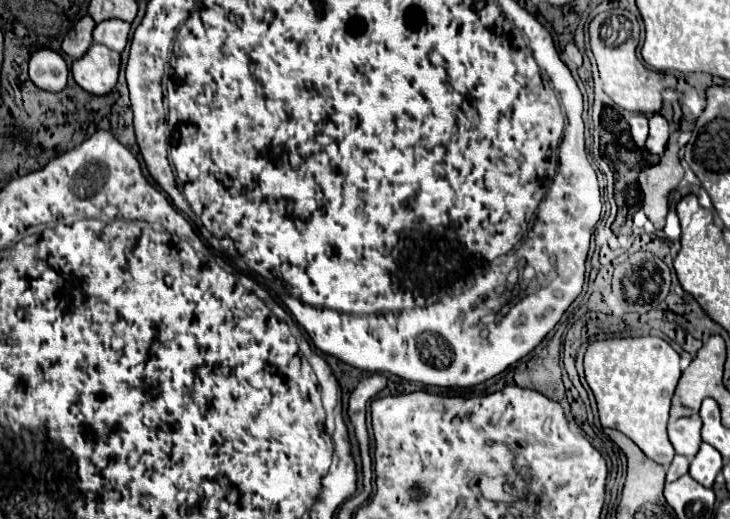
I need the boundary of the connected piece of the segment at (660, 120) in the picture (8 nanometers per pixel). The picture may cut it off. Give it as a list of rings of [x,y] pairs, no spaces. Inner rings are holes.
[[[653,114],[649,118],[649,138],[647,138],[647,150],[651,154],[661,156],[667,148],[669,140],[669,122],[661,114]]]

